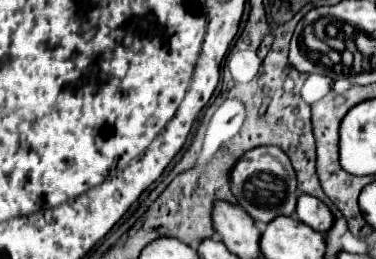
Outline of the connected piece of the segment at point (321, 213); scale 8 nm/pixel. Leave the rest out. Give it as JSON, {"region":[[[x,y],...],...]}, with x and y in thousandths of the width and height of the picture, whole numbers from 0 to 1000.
{"region":[[[803,749],[803,757],[793,764],[787,834],[793,834],[809,865],[830,873],[830,880],[846,888],[846,896],[872,896],[872,888],[883,880],[883,865],[888,865],[888,842],[883,842],[878,803],[872,803],[856,772],[846,772],[846,764],[835,764],[835,757],[814,757],[814,749]]]}

